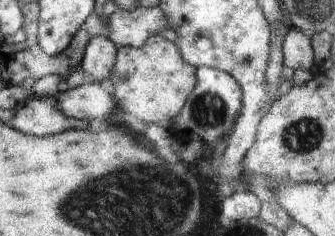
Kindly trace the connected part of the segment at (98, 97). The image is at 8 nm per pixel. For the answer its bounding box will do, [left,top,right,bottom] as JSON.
[55,84,121,121]

